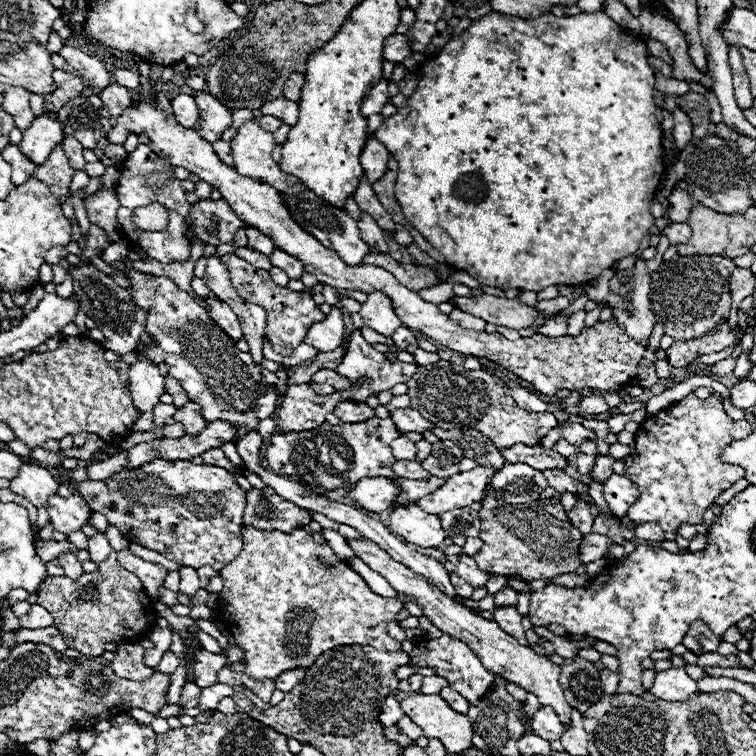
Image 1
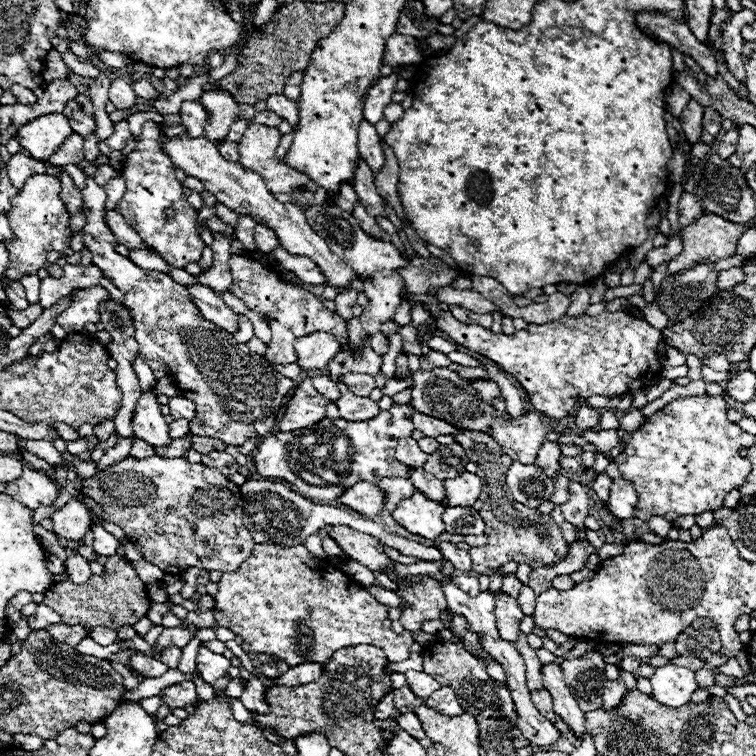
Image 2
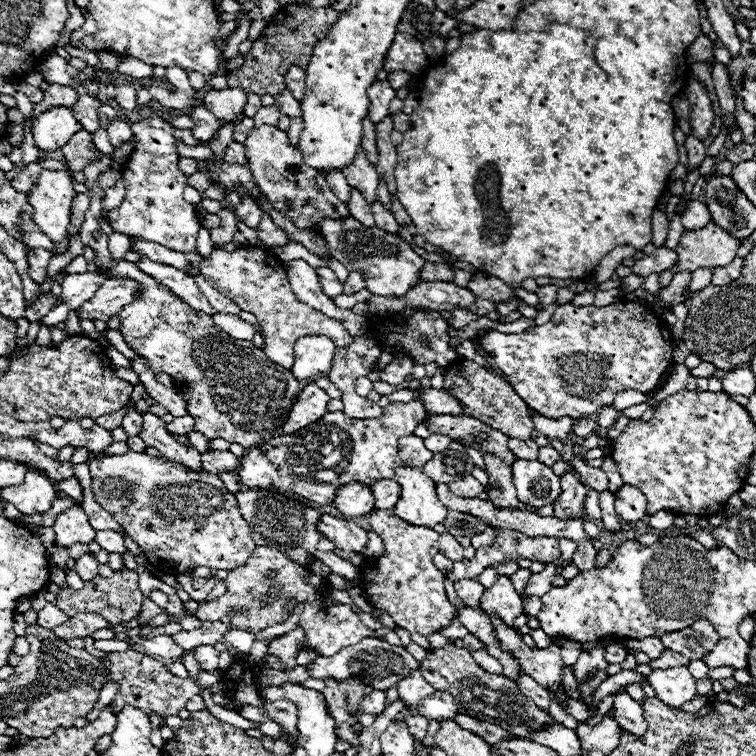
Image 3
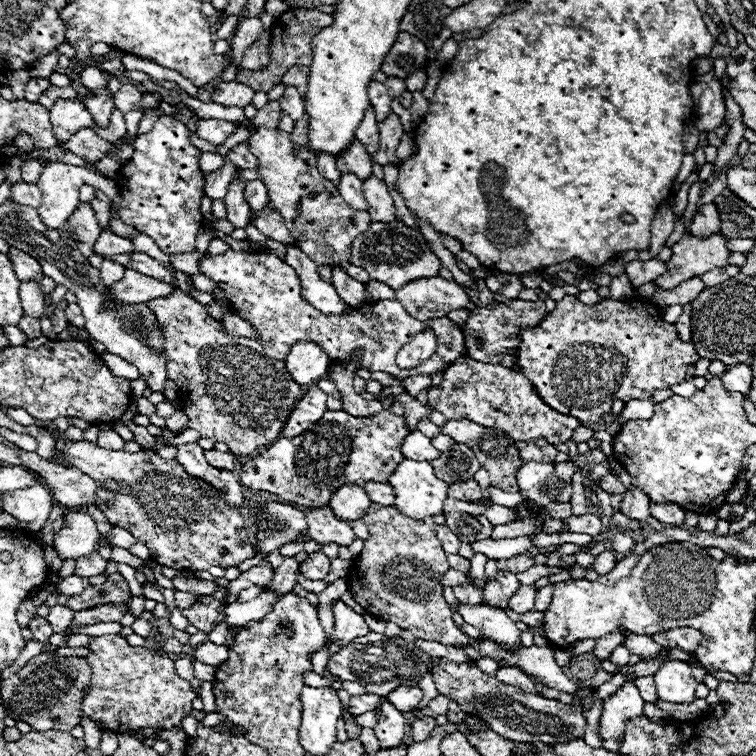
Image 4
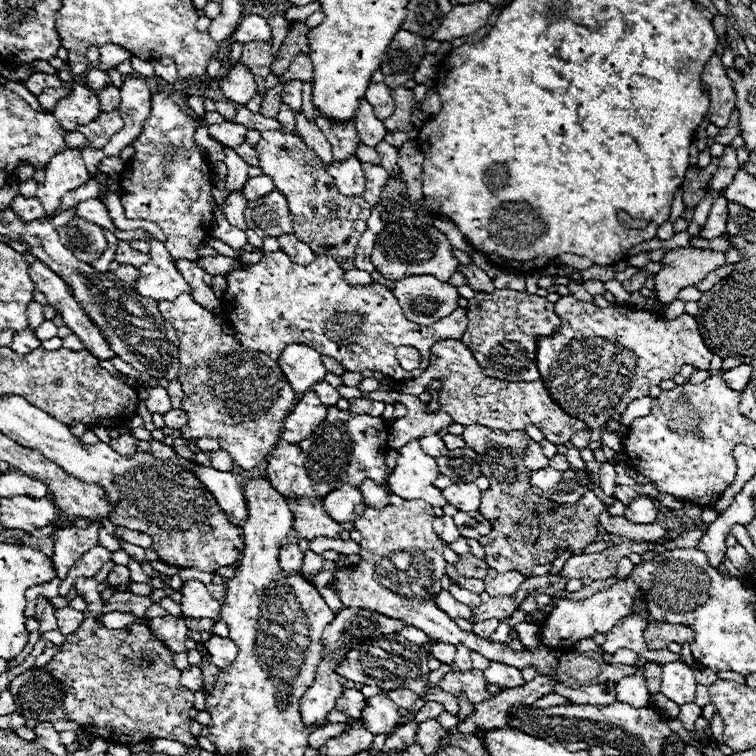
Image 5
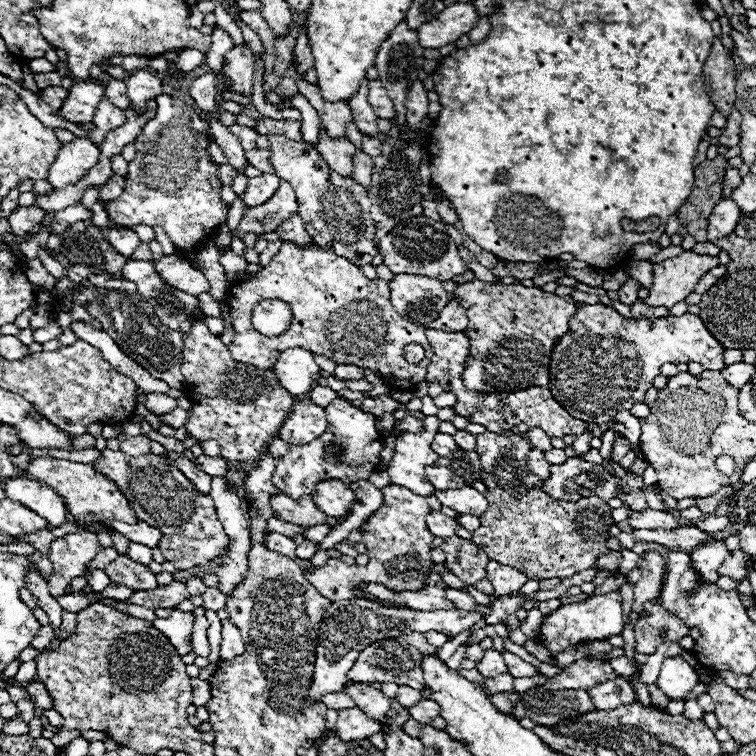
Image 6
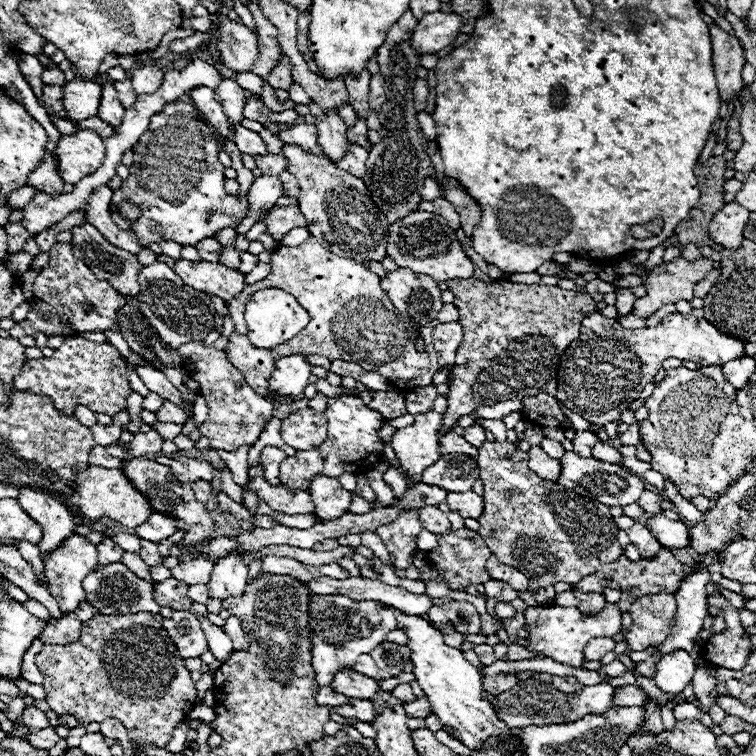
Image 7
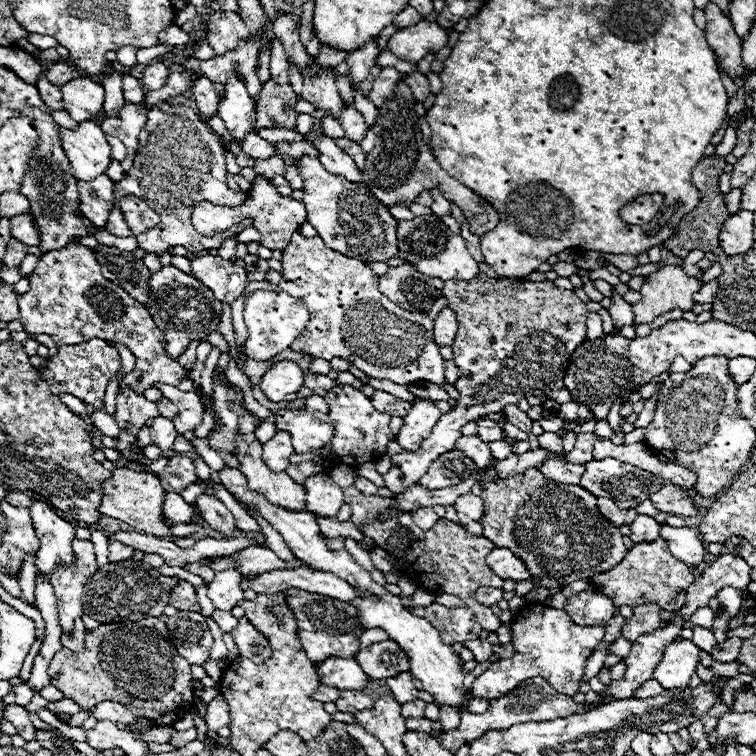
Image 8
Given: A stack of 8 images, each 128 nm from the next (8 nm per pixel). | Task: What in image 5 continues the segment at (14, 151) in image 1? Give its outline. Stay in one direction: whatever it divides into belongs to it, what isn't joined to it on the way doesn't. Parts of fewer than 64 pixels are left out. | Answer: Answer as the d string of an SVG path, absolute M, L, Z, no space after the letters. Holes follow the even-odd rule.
M16 196L10 204L12 212L18 214L18 218L28 224L28 222L34 222L34 220L40 220L44 218L44 208L42 204L36 200L36 198L24 198L24 196Z

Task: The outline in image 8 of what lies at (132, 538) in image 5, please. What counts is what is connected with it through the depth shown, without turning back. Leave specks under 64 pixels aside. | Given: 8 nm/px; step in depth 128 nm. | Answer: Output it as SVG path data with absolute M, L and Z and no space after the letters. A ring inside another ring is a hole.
M168 492L164 496L164 516L172 522L172 524L180 524L180 522L188 522L192 518L192 506L176 492Z

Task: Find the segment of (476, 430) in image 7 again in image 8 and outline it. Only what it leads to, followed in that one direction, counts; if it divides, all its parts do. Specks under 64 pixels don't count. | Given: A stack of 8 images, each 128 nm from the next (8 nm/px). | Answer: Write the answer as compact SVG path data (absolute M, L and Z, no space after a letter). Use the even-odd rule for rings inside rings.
M478 420L478 436L482 436L482 440L504 440L504 430L498 426L496 420Z

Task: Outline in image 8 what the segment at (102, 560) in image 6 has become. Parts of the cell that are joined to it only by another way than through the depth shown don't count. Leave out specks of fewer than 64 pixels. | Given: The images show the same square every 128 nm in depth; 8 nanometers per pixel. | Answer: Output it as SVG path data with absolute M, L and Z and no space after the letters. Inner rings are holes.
M108 540L108 550L110 550L110 554L108 554L110 562L126 560L126 558L132 558L132 554L134 554L134 548L124 546L124 544L120 544L120 542L114 542L114 540Z

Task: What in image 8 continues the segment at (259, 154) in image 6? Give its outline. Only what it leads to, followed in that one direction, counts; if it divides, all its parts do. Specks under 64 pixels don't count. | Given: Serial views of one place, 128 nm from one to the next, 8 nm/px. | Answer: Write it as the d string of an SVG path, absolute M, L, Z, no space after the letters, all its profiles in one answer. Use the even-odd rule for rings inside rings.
M272 156L270 160L256 160L254 170L266 178L272 178L272 176L284 174L284 160L282 156Z

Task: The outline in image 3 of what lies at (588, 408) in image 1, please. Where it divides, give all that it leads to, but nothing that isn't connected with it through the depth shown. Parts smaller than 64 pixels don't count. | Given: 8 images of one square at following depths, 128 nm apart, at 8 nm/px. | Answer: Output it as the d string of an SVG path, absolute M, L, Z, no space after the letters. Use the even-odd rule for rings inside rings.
M582 418L582 420L578 420L578 422L574 424L572 432L574 432L576 436L586 438L586 436L590 436L590 434L594 432L594 428L596 428L596 422L594 422L592 418Z

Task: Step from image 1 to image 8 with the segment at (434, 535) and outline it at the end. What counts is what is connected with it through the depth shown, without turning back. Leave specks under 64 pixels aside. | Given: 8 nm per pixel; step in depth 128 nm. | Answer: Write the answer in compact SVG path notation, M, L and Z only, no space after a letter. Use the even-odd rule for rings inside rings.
M416 400L412 404L412 410L402 418L404 424L396 434L400 446L404 450L416 450L420 442L426 436L430 436L438 418L440 418L440 410L432 400Z

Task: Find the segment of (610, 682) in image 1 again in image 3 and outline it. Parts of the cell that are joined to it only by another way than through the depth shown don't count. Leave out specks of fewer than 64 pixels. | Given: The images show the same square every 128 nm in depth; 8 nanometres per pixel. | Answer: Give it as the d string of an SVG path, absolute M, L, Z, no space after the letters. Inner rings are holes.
M622 692L622 694L616 696L616 702L614 702L614 718L630 734L644 736L646 730L648 730L648 722L644 720L642 706L638 702L634 702L626 692Z

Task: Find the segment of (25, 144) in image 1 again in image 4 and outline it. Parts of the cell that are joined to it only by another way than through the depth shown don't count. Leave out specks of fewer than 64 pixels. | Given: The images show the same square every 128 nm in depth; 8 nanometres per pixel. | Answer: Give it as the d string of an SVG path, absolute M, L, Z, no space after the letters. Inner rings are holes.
M80 98L58 100L50 108L50 116L52 116L50 120L52 130L60 142L68 140L74 132L78 132L78 128L88 128L94 122L92 114L86 110Z

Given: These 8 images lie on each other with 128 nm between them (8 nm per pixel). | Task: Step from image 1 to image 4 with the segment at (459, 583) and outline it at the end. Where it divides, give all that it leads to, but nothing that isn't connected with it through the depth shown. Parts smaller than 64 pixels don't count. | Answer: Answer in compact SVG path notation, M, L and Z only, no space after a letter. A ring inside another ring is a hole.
M472 584L454 586L454 594L462 604L482 604L482 588L476 588Z

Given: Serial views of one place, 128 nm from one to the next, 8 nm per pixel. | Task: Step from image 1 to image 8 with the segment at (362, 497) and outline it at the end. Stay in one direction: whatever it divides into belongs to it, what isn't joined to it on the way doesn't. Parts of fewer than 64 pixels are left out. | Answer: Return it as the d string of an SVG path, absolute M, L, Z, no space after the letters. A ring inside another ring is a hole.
M326 474L308 476L302 488L306 492L306 512L314 512L316 516L334 516L344 504L342 488Z

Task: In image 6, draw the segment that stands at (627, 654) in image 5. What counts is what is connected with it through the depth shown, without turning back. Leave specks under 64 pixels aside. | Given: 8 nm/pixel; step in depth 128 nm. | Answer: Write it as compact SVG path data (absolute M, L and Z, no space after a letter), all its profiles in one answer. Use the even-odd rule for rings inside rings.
M626 656L612 658L612 660L610 660L610 666L614 668L614 672L618 672L618 676L624 676L624 678L632 676L632 672L634 672L634 664L632 664L632 660L628 660Z

